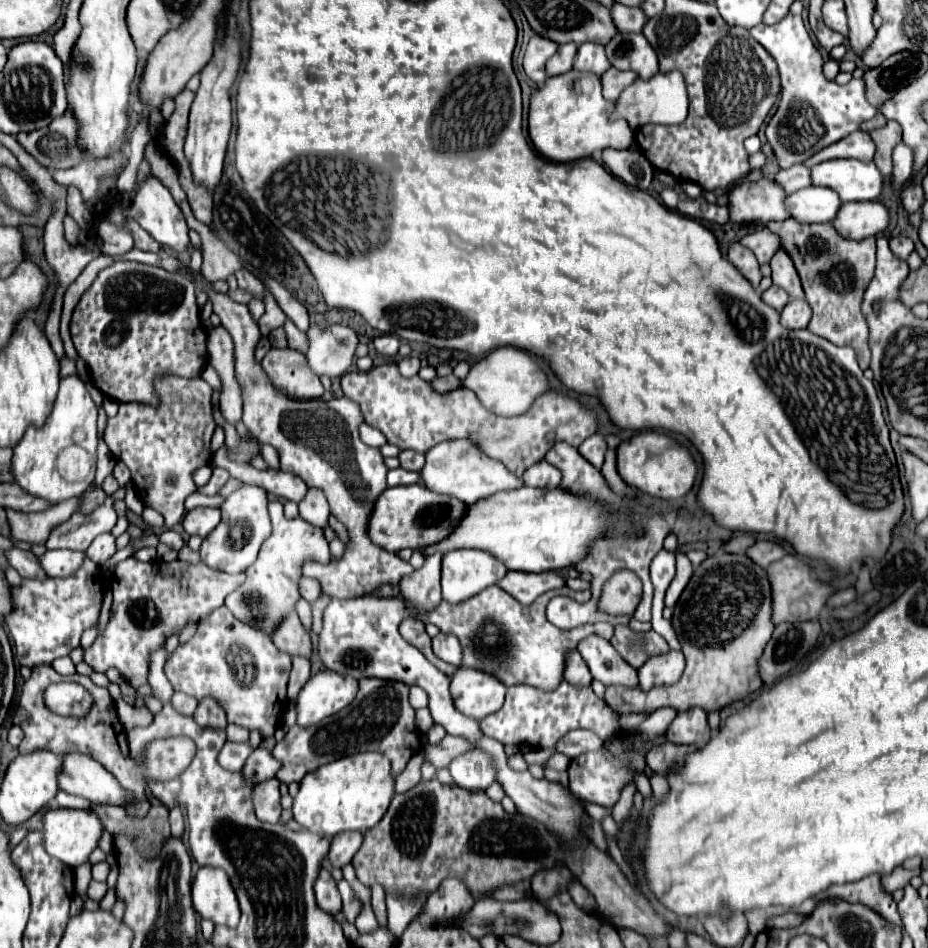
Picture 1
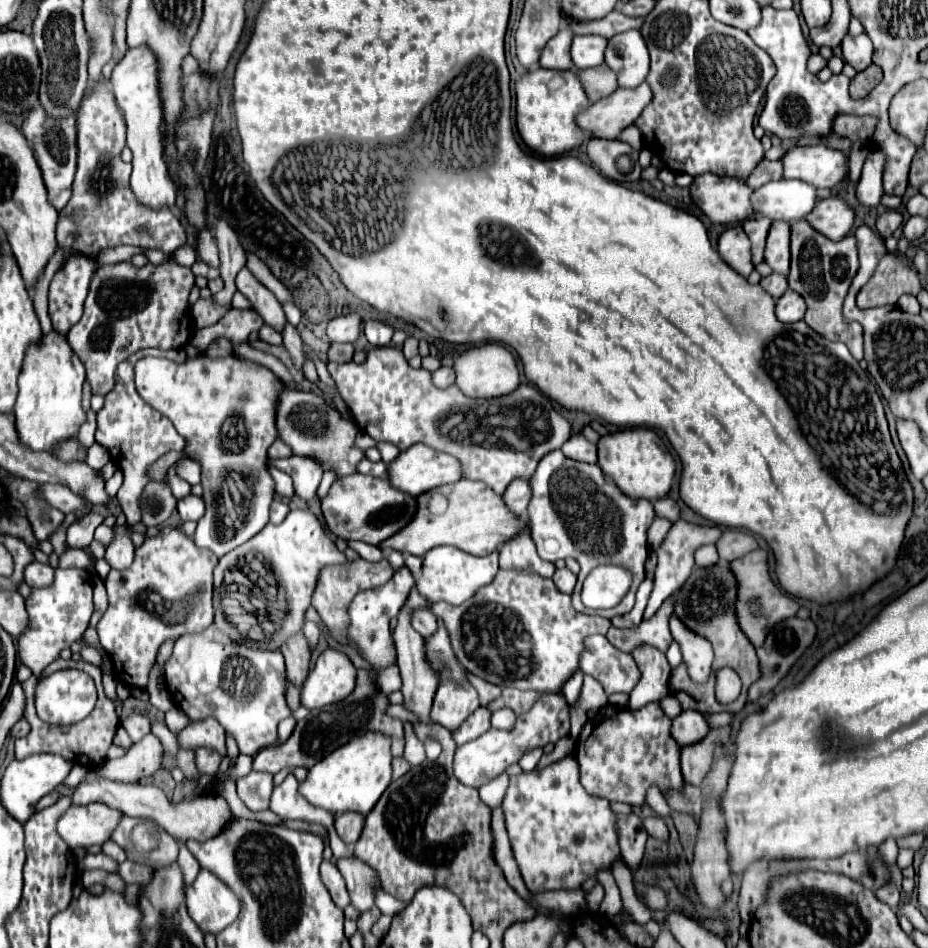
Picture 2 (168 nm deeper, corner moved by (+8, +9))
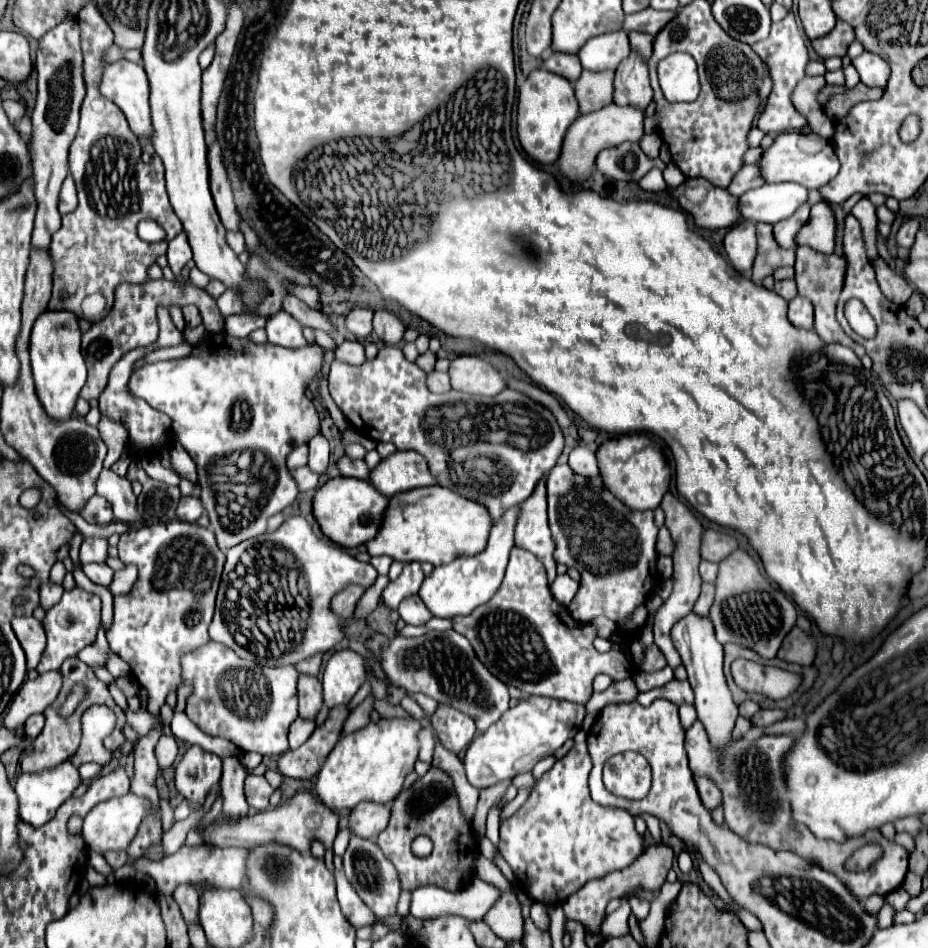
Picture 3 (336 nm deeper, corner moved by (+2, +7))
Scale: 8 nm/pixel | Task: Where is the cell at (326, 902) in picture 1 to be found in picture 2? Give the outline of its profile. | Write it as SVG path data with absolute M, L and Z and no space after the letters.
M328 860L322 862L322 866L320 866L320 876L322 876L322 882L324 882L324 886L328 888L334 904L336 904L338 908L350 906L350 896L348 896L348 890L346 890L344 878L342 878L342 874L338 872L338 868L336 868L332 862L328 862Z

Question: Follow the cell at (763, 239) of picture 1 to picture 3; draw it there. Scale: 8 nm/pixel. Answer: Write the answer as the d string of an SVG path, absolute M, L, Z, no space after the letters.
M756 224L758 232L758 256L752 268L752 280L758 282L764 276L770 276L778 266L788 266L792 262L792 252L776 246L770 224Z

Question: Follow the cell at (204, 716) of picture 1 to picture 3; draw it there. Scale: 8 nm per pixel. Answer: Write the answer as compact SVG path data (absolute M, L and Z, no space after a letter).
M224 756L222 766L224 766L224 774L222 774L224 780L220 782L222 796L224 796L222 812L230 818L238 818L248 812L248 804L244 798L246 768L240 764L236 756Z

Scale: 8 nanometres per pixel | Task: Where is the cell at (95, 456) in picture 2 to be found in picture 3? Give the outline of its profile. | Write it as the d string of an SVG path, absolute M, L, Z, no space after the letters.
M104 418L100 420L98 424L98 430L100 430L100 436L108 448L108 456L104 460L104 468L110 469L110 466L126 452L128 448L128 432L122 424L110 420L110 418Z

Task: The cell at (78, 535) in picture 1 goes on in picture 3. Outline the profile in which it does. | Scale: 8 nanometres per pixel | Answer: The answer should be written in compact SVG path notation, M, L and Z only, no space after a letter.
M86 536L80 548L80 562L104 562L108 556L108 540L98 536Z

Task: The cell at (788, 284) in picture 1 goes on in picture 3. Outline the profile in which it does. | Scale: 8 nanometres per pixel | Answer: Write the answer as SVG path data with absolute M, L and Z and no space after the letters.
M802 204L794 216L774 224L774 238L780 248L796 248L796 234L800 232L800 226L808 222L810 216L810 204Z

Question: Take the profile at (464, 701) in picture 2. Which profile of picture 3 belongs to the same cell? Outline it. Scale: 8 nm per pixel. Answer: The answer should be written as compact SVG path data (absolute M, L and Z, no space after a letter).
M440 704L432 714L432 728L436 730L440 742L452 752L464 750L476 734L472 718L446 704Z

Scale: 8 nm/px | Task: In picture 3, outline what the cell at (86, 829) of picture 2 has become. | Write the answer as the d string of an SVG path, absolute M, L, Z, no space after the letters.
M126 794L120 798L110 798L106 802L100 802L98 806L94 806L86 818L84 818L84 842L90 850L94 852L108 852L108 850L126 850L128 844L132 842L132 838L136 836L136 830L142 822L142 818L150 812L148 802L144 798L136 798L134 794Z

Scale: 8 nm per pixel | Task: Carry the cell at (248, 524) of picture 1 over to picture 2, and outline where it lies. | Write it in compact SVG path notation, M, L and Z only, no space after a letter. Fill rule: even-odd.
M198 354L184 364L174 364L166 358L140 358L134 366L134 382L138 394L182 432L186 440L184 452L202 468L200 484L204 488L206 514L198 520L194 542L202 548L210 548L216 556L224 556L258 534L268 524L268 508L276 494L274 480L268 472L268 448L278 438L276 408L282 388L286 388L284 382L272 370L236 354L222 358ZM226 470L238 470L254 478L250 512L246 522L230 538L226 538L220 528L214 508L218 488L224 480L222 472Z

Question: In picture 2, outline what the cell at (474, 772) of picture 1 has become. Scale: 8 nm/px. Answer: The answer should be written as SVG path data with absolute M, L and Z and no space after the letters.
M544 694L540 696L534 706L526 712L516 716L516 724L512 730L498 730L490 728L490 732L482 734L480 738L458 746L454 756L454 776L472 788L480 788L506 772L510 764L516 764L524 752L532 748L542 748L548 742L556 744L560 738L570 734L570 706L562 694Z

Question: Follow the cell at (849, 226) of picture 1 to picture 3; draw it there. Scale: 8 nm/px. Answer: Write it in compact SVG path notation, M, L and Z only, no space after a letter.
M818 202L812 206L808 222L796 236L798 246L810 246L818 252L832 254L836 248L836 218L834 210L826 202Z

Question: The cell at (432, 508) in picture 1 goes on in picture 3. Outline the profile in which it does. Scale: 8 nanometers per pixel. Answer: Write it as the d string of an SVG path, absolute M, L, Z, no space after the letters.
M332 478L328 480L314 496L314 516L322 528L322 532L336 544L344 548L356 548L366 544L368 540L376 538L384 514L388 510L388 498L380 494L370 480L356 480L356 478Z

